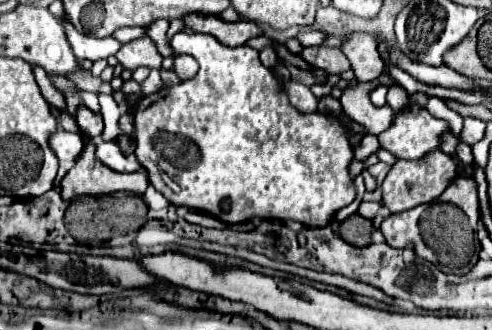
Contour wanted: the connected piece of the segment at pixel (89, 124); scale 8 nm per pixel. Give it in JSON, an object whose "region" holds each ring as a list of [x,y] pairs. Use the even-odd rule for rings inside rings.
{"region":[[[87,106],[77,108],[77,122],[79,128],[85,132],[85,136],[95,138],[97,134],[101,134],[101,116],[91,112]]]}

